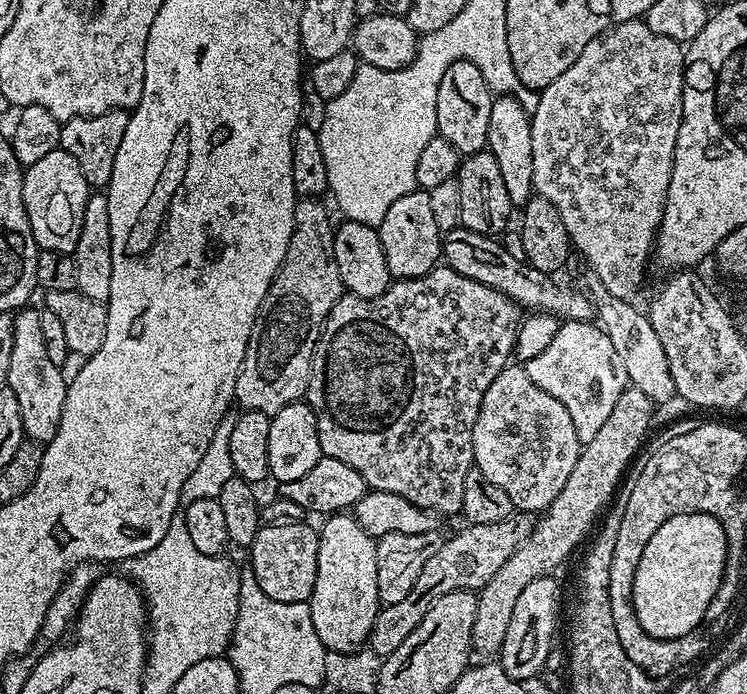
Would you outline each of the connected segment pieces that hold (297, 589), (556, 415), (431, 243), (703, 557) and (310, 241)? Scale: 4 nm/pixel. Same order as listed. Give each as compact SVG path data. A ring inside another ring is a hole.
M305 522L294 526L274 526L265 523L258 530L250 549L250 555L252 555L250 570L254 574L254 578L258 578L258 586L262 586L266 598L274 598L274 602L307 602L312 599L314 578L318 578L320 534L315 527L311 528L310 524Z
M509 366L490 382L472 431L474 467L510 498L517 512L543 513L558 498L582 445L566 406L534 386L527 367Z
M427 191L402 194L402 198L398 198L398 202L390 206L390 210L386 210L386 218L382 218L378 231L382 250L386 254L389 277L396 280L418 278L441 263L442 233L438 230L438 222L434 222Z
M678 514L650 537L644 548L639 549L634 570L632 587L632 606L637 622L645 634L654 639L670 640L697 631L705 623L707 607L716 596L719 584L724 578L727 564L727 535L722 530L718 518L710 514Z
M316 198L297 199L296 209L294 210L294 230L290 234L290 246L286 246L286 258L282 258L280 269L277 270L274 282L262 302L260 313L256 315L256 321L250 334L250 342L246 346L244 361L240 364L240 373L236 379L236 395L234 397L235 403L237 405L240 403L239 407L249 412L266 412L271 414L282 410L282 406L290 406L291 404L303 401L307 397L308 379L312 373L312 355L316 349L316 343L320 337L320 332L324 329L325 322L328 321L330 310L340 301L341 295L345 291L344 283L340 281L340 275L338 274L338 262L334 262L334 242L332 241L334 223L332 224L327 210L320 203L321 201Z

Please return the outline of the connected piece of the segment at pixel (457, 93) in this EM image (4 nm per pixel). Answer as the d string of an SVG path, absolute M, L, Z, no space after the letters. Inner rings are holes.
M459 60L454 62L454 66L446 66L446 74L442 74L442 82L438 82L438 102L436 103L436 130L442 137L446 138L446 142L450 142L450 146L454 146L454 150L458 150L461 157L473 156L475 152L485 151L488 147L487 132L490 126L491 108L494 101L493 92L487 88L487 81L484 79L482 71L478 70L477 66L474 66L469 60Z

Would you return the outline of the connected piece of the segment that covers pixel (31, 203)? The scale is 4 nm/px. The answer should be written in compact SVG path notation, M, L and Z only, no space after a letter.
M59 147L24 168L22 198L26 218L30 218L30 230L43 251L75 253L89 195L90 189L86 178L82 178L82 170L78 170L78 161Z

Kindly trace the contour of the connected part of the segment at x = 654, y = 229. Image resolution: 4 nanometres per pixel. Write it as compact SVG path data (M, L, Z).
M643 19L627 20L606 29L601 36L596 36L578 54L578 58L550 86L540 93L540 101L536 109L531 109L530 117L533 136L533 186L535 195L554 202L558 214L562 214L562 223L566 225L571 247L584 255L589 264L591 275L596 276L606 290L616 298L626 301L635 299L635 294L644 280L644 267L648 264L648 256L653 255L656 233L660 231L666 194L670 186L670 174L674 166L674 146L678 142L678 130L682 122L682 98L684 97L684 54L681 41L666 38L662 34L654 34Z

